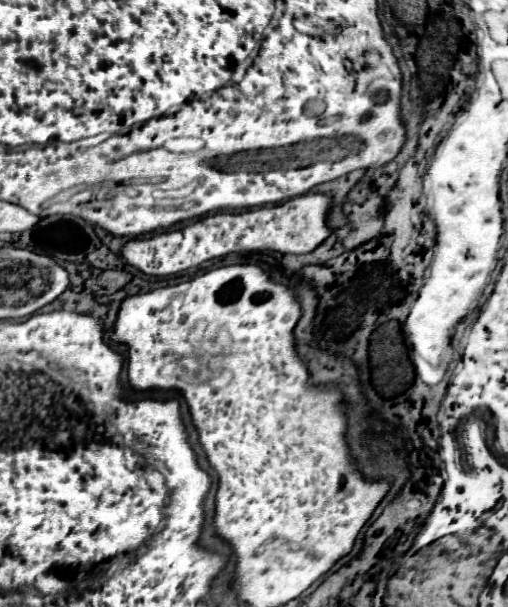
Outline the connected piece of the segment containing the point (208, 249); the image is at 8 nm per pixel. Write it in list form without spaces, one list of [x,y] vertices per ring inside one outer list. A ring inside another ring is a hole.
[[[306,193],[288,199],[280,205],[263,206],[239,213],[218,212],[206,215],[184,229],[172,233],[158,233],[154,237],[138,237],[124,243],[120,255],[130,267],[154,275],[174,275],[184,269],[199,267],[205,261],[240,251],[280,251],[280,253],[310,253],[326,237],[330,237],[330,211],[334,197],[326,193]]]

